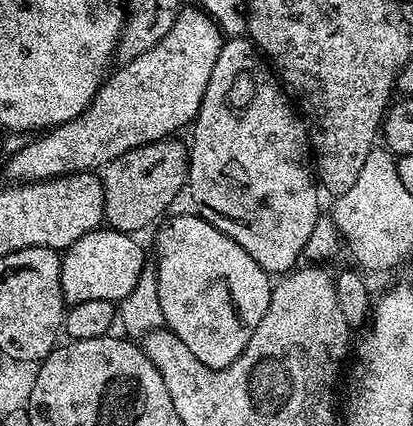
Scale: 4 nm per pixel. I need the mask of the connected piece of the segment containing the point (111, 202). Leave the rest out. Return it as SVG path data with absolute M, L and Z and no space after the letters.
M173 136L130 148L130 152L122 152L122 156L103 167L104 222L111 229L135 235L136 230L144 230L151 222L159 223L165 217L164 209L179 196L180 190L182 194L188 180L189 147L178 139Z

